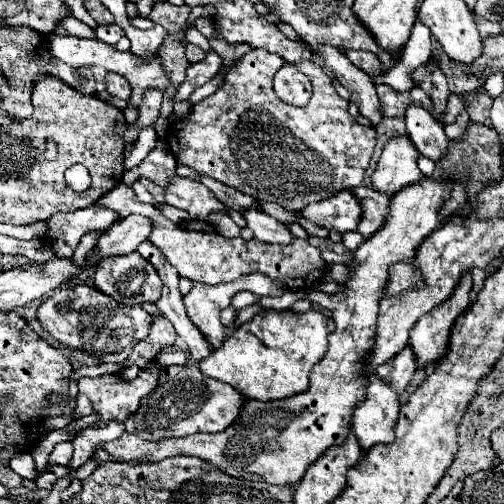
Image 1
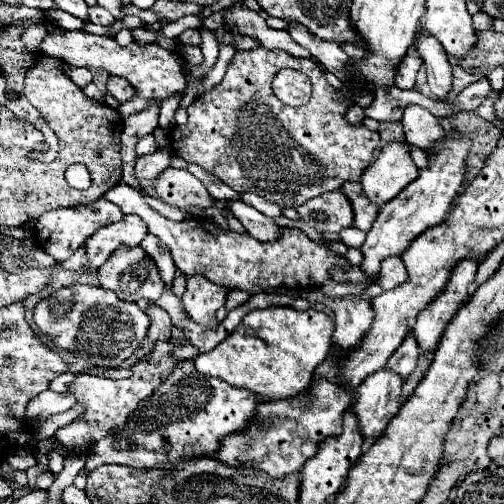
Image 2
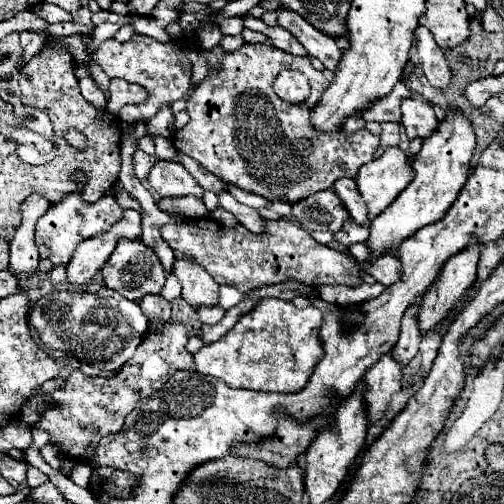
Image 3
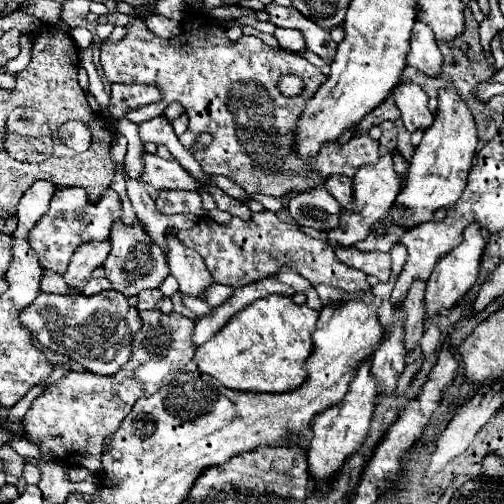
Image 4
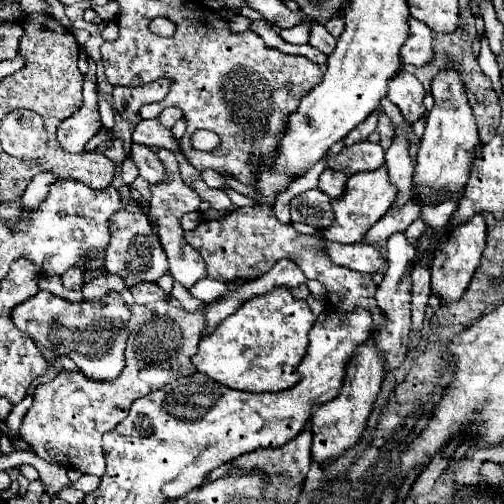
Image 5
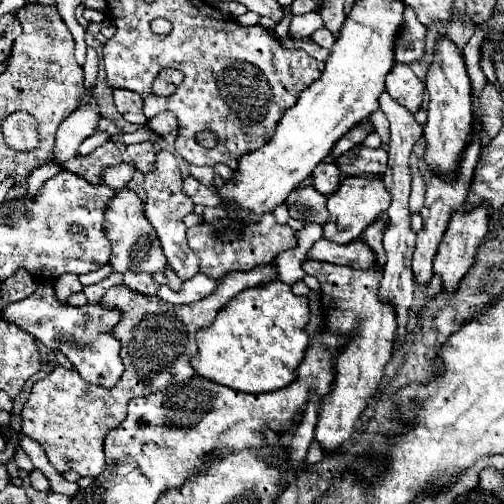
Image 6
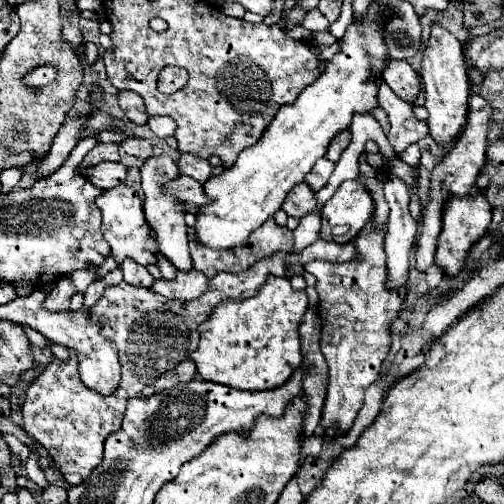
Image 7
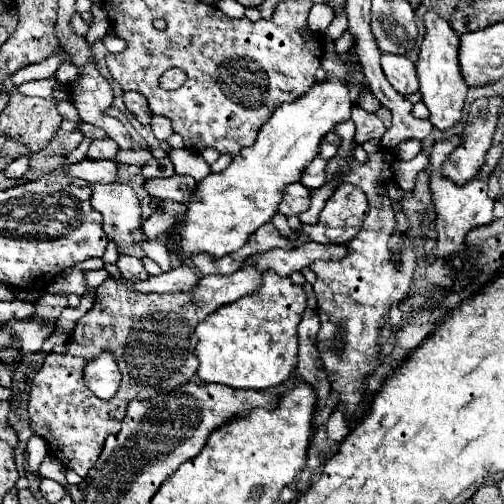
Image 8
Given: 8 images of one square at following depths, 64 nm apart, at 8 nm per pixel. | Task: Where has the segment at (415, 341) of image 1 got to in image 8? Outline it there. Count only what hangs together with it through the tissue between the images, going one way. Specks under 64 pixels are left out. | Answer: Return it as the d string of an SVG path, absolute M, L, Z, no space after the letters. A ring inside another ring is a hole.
M450 138L446 142L438 142L432 150L430 164L432 164L432 194L434 194L434 206L436 206L436 230L438 230L438 240L436 240L436 258L450 260L456 256L456 252L464 246L466 234L476 228L492 222L492 210L494 210L494 200L488 196L488 176L482 170L474 180L470 180L464 186L456 186L448 178L440 174L444 160L448 154L460 144L460 138Z

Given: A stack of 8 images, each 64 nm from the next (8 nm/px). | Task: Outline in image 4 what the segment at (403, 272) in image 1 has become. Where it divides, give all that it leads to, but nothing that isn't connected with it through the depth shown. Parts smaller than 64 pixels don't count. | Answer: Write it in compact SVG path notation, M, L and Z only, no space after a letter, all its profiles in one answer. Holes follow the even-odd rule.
M336 248L336 256L352 266L352 268L358 268L362 270L364 274L374 274L380 282L386 282L390 278L390 270L392 270L392 260L390 260L390 254L384 254L384 252L358 252L354 248Z

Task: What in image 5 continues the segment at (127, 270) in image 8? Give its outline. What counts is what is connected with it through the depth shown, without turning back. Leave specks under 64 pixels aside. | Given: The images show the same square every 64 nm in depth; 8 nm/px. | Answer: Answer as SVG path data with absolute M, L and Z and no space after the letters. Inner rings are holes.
M140 284L132 290L132 296L138 304L150 304L156 300L168 300L168 294L158 284Z

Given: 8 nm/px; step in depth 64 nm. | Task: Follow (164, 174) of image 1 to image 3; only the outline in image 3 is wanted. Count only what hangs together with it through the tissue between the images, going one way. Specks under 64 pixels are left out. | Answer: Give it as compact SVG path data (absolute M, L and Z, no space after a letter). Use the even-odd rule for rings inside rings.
M136 150L134 154L134 166L136 166L136 176L138 180L146 180L148 172L152 170L152 164L156 164L156 160L160 160L156 154L146 154L142 150Z

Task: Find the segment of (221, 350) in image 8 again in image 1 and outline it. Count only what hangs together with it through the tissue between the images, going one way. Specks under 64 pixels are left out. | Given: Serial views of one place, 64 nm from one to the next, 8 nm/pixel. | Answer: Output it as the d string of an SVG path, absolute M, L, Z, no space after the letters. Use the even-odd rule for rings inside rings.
M266 310L264 314L254 316L248 324L242 324L234 334L230 334L224 344L212 352L206 360L200 362L200 370L202 374L226 382L232 388L236 388L242 396L252 398L252 400L280 400L280 398L290 398L296 396L300 392L308 390L308 374L312 370L314 364L320 362L320 358L324 358L326 350L328 350L328 334L334 330L334 320L310 310L306 314L294 314L290 310L278 312L278 310Z

